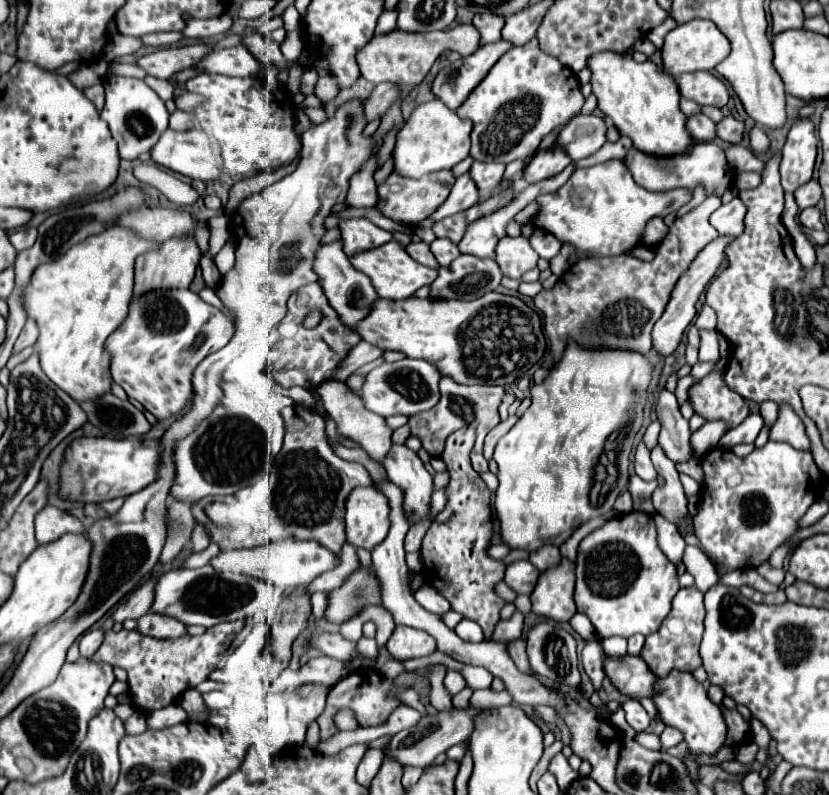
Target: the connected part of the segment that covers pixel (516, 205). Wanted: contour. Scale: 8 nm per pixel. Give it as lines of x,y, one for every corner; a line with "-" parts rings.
570,163
570,165
568,165
568,169
564,169
564,173
556,175
556,177
550,177
548,181
540,181
540,183
532,183
532,185
528,185
526,189
522,189
520,193
516,193
516,195
514,195
514,199
512,199
510,203
506,203
504,207
500,207
500,209
492,211
490,215
484,215
484,217
480,217
480,219
472,221
472,223
466,227
466,233
464,233
462,241
458,243
460,253
470,253
470,255
476,255
476,257
494,257
496,241
498,241
500,237
504,237
504,235
506,235
506,225
508,225
514,217
516,217
516,213
520,213
520,211
522,211
528,203
536,201
536,197
538,197
538,195
546,195
546,193
552,193
552,191
560,189
560,187
568,181
568,177
570,177
572,173
574,173
574,165

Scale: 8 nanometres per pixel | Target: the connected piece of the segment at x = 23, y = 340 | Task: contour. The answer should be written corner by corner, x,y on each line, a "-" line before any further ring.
26,321
26,325
24,325
24,329
22,329
20,337
18,337
18,341
14,343
12,353
20,353
24,347
34,345
34,343
36,343
36,339
38,339
38,329
36,329
36,323
34,323
34,321

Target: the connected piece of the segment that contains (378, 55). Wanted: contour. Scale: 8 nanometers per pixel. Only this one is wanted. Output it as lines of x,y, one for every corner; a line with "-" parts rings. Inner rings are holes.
460,25
450,31
426,31
426,33
408,33
408,31
394,29
384,35
374,35
356,53
356,61
362,77
368,79
370,83
392,81
404,87
414,87
426,77
432,63
440,57
444,49
458,51
462,57
466,57
478,49
478,39
480,35
476,33
476,29
472,29
472,25

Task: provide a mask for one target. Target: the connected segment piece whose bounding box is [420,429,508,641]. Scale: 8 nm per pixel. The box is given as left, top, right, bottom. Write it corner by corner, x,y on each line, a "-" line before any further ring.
460,429
446,441
442,459
450,473
450,483
446,485
448,503
428,529
420,553
424,559
424,581
432,583
432,587
450,603
452,611
480,621
486,631
484,641
492,641
494,627
500,621
500,609
508,603
494,593
494,585
502,581
506,567
486,555
486,547
492,537
492,509
490,491
480,475
472,469
468,457
470,449
474,447
474,437
476,433
472,429

